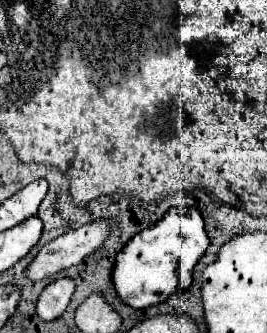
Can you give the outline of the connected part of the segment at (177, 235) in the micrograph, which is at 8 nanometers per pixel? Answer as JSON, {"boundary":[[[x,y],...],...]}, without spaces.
{"boundary":[[[170,208],[160,222],[156,222],[152,228],[146,228],[138,236],[134,236],[128,242],[128,248],[124,248],[120,256],[116,256],[116,268],[114,268],[112,278],[114,278],[114,286],[120,300],[132,308],[148,308],[148,306],[156,306],[168,300],[172,294],[176,294],[178,286],[186,286],[188,290],[192,284],[194,266],[206,254],[208,246],[210,246],[210,238],[206,234],[202,214],[196,208]]]}

